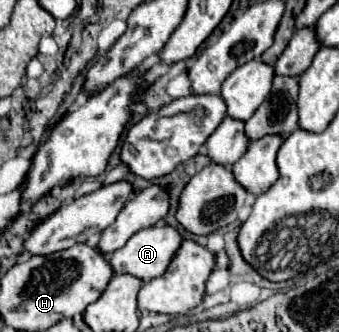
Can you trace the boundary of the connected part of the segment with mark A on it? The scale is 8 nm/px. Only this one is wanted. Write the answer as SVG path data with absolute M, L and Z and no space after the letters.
M157 222L151 228L145 228L145 230L135 232L123 248L115 250L111 254L109 266L113 268L115 274L123 274L125 272L125 274L131 274L131 276L147 282L147 280L159 278L167 270L167 266L169 266L173 254L177 252L177 248L181 246L181 242L183 242L183 238L179 236L179 232L175 228L167 226L165 222Z

